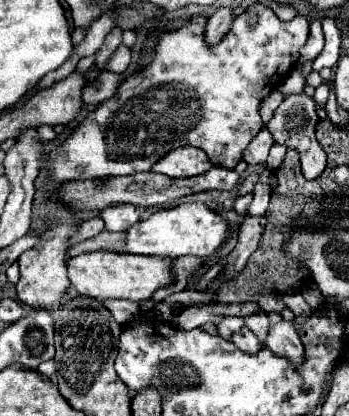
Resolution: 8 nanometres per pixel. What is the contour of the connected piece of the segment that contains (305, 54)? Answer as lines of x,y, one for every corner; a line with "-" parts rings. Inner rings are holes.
314,20
312,26
310,26
310,38
308,38
306,46
302,48
302,56
300,56
300,60
298,60
296,66
300,66
300,64
306,62
306,60
316,58
316,56
322,52
322,48
324,48
324,34
322,34
322,26
320,26
320,20

